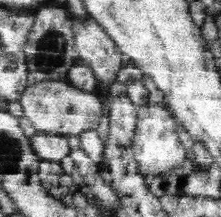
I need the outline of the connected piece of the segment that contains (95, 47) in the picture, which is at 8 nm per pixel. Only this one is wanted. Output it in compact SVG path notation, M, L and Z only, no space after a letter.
M72 17L75 30L75 49L78 60L89 66L95 76L95 94L104 98L110 86L118 82L118 70L122 68L122 53L114 41L92 18L78 20Z

